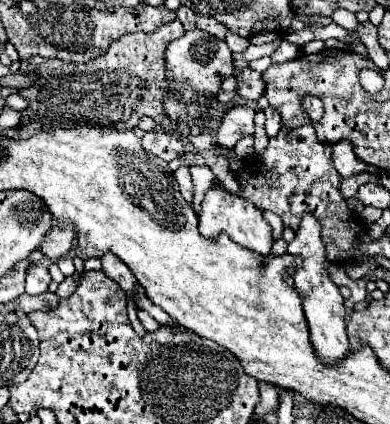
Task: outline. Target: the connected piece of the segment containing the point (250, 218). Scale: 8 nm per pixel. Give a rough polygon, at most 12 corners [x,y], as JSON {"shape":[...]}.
{"shape":[[209,188],[199,232],[225,232],[239,246],[269,256],[271,226],[255,204]]}

